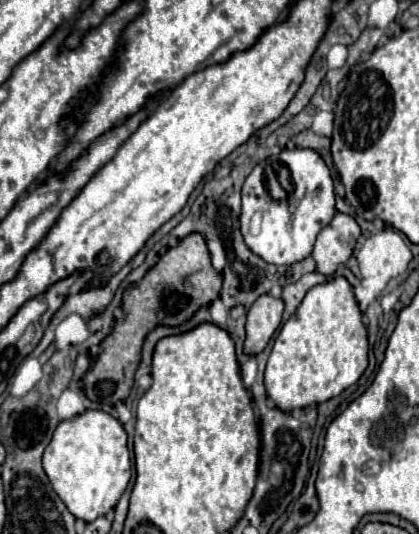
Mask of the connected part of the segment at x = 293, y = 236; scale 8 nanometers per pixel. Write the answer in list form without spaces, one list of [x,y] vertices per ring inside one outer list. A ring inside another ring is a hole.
[[[311,148],[283,150],[259,162],[243,184],[241,232],[245,244],[269,264],[285,266],[299,262],[311,254],[315,236],[331,222],[335,214],[333,178],[323,158]],[[251,212],[263,212],[253,218]]]

